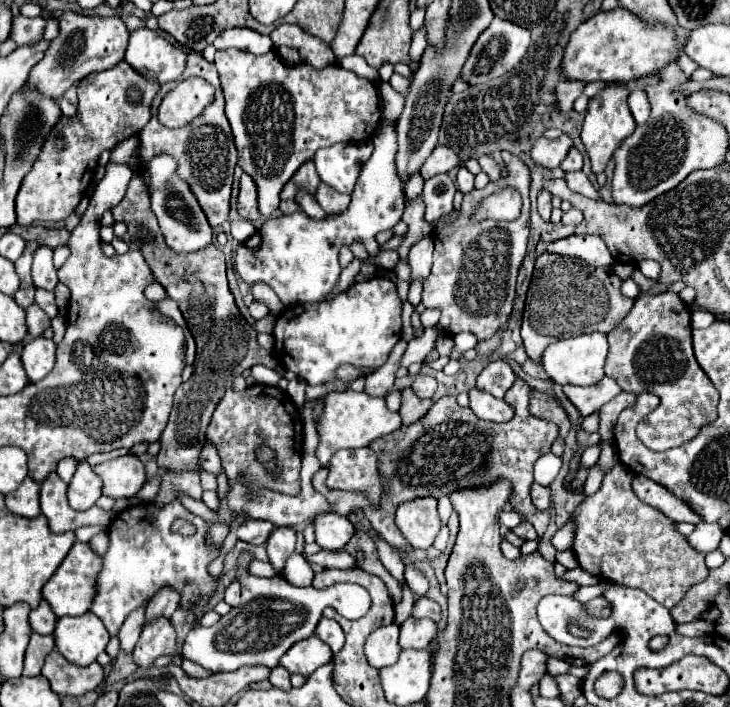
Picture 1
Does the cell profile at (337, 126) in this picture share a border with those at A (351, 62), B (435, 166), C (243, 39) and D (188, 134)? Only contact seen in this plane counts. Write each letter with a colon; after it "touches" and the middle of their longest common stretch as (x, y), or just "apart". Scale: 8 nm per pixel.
A: touches (357, 74)
B: apart
C: touches (245, 50)
D: touches (222, 94)

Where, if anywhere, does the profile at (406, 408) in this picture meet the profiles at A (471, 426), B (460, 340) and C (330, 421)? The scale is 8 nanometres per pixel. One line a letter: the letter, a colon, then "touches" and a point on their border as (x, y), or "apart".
A: touches (421, 418)
B: apart
C: touches (400, 417)

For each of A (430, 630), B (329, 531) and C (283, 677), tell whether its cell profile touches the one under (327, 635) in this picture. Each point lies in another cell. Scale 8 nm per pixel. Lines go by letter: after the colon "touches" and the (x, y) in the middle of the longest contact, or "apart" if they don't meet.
A: apart
B: apart
C: apart

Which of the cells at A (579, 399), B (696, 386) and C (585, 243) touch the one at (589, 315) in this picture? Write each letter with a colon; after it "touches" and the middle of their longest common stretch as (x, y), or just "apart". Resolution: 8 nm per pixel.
A: apart
B: touches (622, 319)
C: touches (590, 263)

